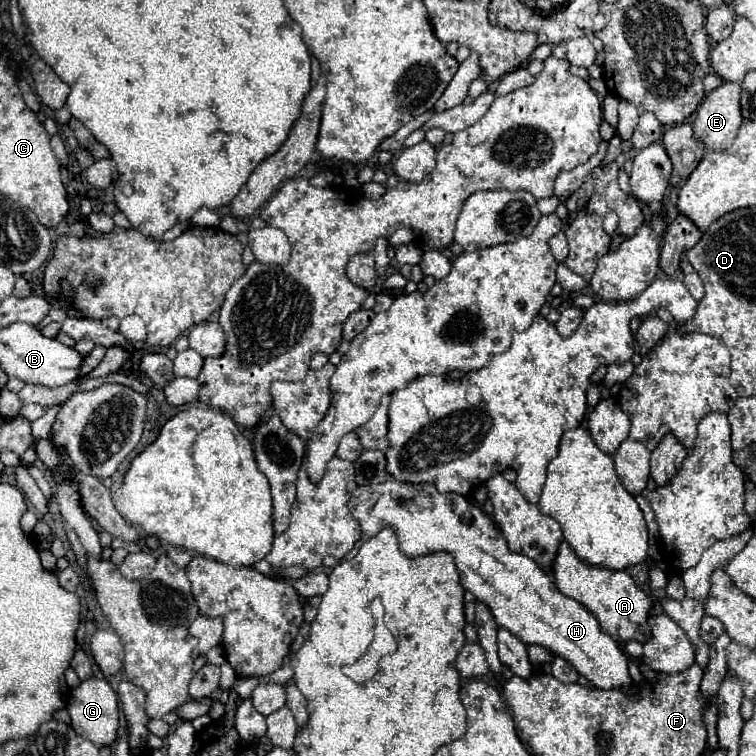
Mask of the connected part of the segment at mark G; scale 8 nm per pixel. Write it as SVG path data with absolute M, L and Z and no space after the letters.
M86 679L82 681L74 691L74 697L70 697L66 709L70 715L70 725L74 727L74 731L82 737L86 737L88 741L94 741L94 745L102 747L102 745L112 745L116 741L116 733L118 733L118 719L120 719L120 705L118 705L118 695L114 693L114 689L110 687L110 683L106 679Z

